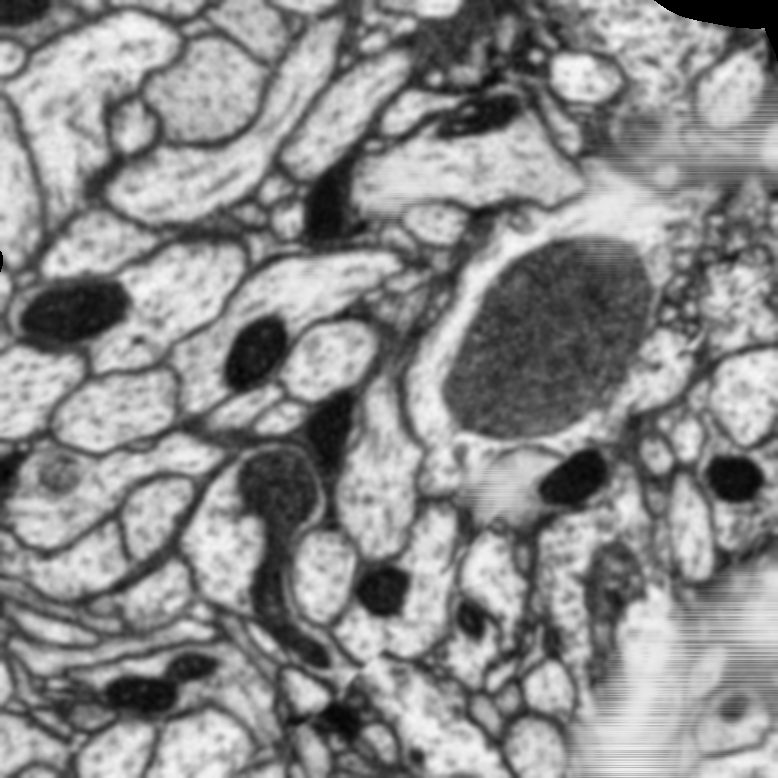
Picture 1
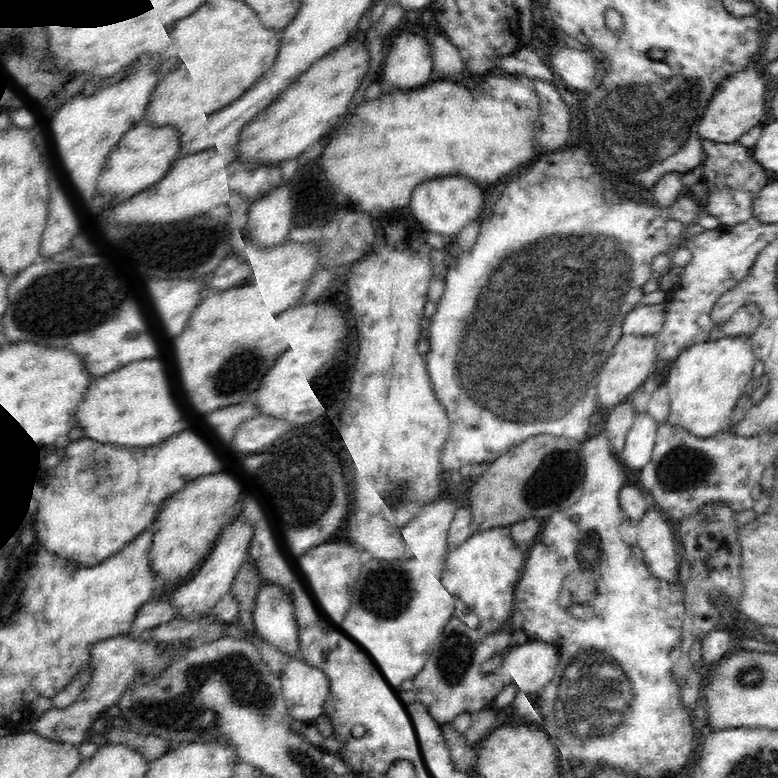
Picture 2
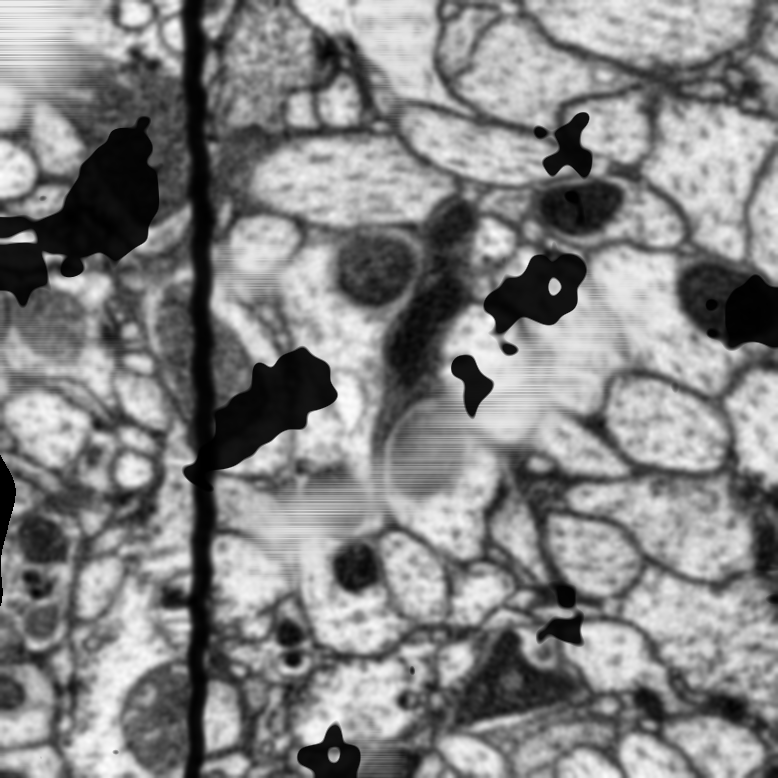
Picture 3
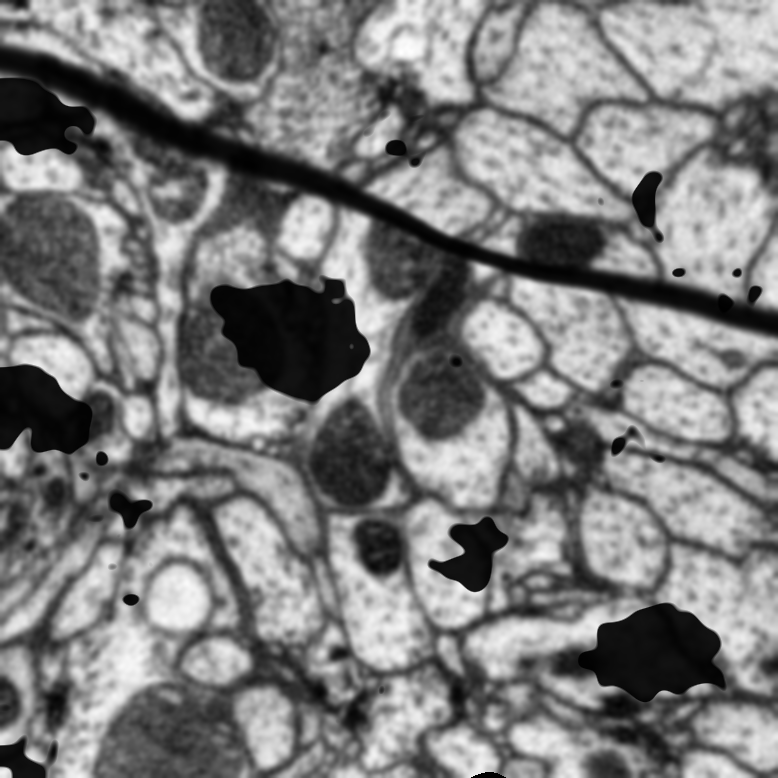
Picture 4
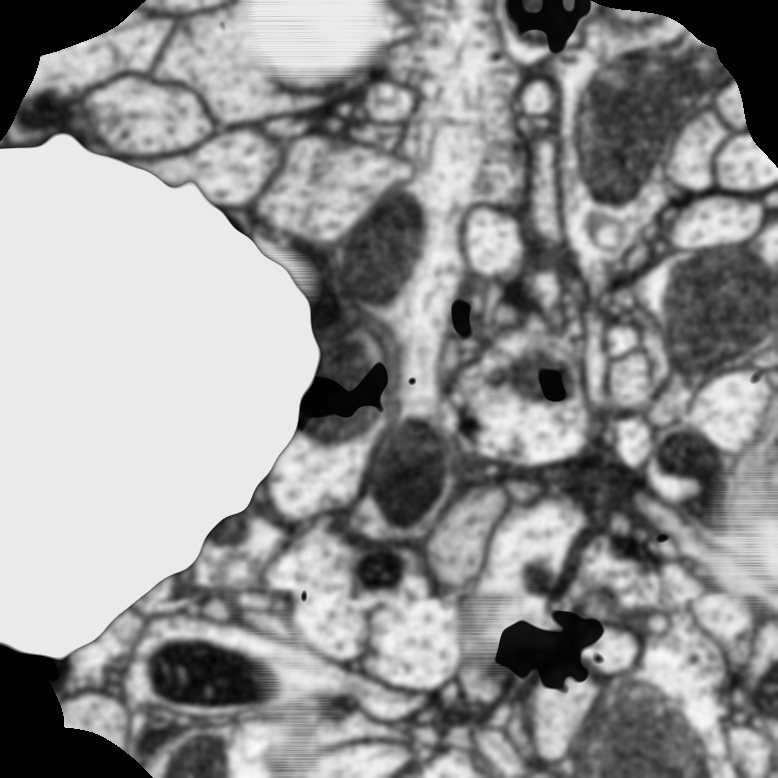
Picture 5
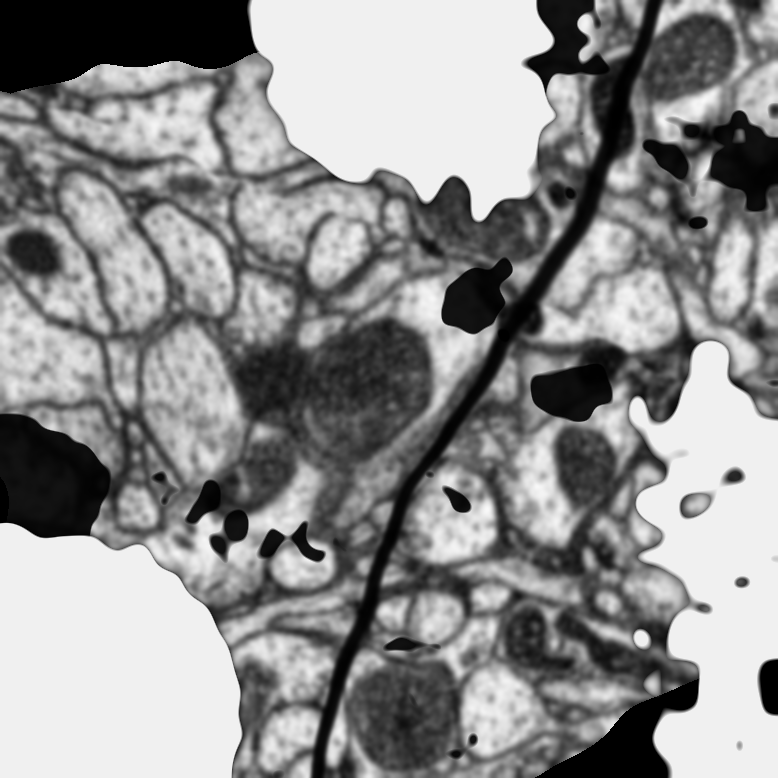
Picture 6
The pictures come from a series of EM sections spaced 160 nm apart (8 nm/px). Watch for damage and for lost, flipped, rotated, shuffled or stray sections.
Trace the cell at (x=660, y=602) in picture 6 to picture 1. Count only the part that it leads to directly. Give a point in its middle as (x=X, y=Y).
(x=695, y=552)

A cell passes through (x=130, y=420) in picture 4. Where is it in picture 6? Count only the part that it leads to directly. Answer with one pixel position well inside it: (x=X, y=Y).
(x=485, y=598)

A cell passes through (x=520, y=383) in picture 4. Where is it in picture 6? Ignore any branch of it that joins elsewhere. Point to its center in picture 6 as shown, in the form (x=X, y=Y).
(x=396, y=221)

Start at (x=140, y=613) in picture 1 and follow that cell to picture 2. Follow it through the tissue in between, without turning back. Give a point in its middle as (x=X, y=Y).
(x=197, y=598)

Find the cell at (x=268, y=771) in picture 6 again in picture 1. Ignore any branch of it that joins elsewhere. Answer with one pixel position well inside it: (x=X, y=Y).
(x=731, y=93)

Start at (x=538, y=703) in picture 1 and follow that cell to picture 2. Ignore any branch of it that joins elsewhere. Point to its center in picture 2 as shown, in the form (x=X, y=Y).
(x=525, y=668)

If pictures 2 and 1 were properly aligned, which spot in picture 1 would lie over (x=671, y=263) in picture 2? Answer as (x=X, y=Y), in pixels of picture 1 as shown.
(x=677, y=289)

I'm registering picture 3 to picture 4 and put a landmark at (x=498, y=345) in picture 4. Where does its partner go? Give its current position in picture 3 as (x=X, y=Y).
(x=496, y=362)

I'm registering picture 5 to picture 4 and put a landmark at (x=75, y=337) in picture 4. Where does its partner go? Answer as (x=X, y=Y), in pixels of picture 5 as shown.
(x=700, y=377)

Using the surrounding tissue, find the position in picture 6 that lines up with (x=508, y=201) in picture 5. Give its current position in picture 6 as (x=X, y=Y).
(x=260, y=584)

